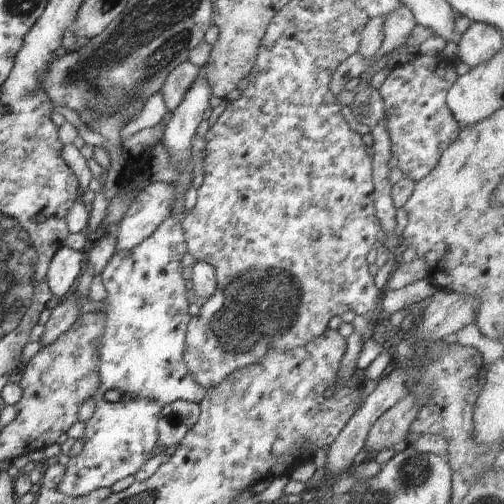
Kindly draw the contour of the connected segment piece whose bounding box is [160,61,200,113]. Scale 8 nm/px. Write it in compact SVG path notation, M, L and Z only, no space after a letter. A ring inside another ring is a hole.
M184 61L166 77L160 92L170 113L179 105L187 88L190 88L191 82L198 74L200 74L199 66L190 63L190 61Z

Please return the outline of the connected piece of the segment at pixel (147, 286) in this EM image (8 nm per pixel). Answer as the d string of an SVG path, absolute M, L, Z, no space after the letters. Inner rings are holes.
M172 212L168 215L164 222L156 229L156 232L151 237L148 237L144 242L139 245L132 247L131 249L120 250L116 249L112 258L109 258L108 264L102 269L101 277L102 284L107 292L107 297L104 301L99 304L96 309L98 311L104 311L107 314L105 329L102 335L102 340L99 342L99 373L101 376L101 385L93 396L94 402L96 403L96 409L93 416L85 422L86 433L84 438L83 451L74 457L70 457L68 464L65 466L65 475L63 476L62 482L58 485L58 490L65 494L69 494L71 497L83 497L84 495L90 494L93 490L110 488L115 485L119 480L136 474L146 463L147 460L153 457L152 450L156 448L157 438L159 435L158 421L160 411L163 406L173 403L174 401L184 399L193 403L199 403L205 395L205 388L200 386L199 382L192 376L192 373L188 370L186 363L183 359L183 350L185 345L185 336L187 326L191 315L188 313L188 300L186 299L186 286L184 285L185 279L182 277L183 256L187 253L187 244L185 241L184 231L181 229L181 220L175 220L172 218ZM108 390L119 390L122 392L122 398L119 401L107 401L104 399L104 394Z

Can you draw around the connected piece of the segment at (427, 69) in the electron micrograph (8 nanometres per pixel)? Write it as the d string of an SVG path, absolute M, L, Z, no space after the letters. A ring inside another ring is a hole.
M418 55L413 60L393 66L391 73L377 90L384 101L385 129L389 134L391 156L398 160L397 167L403 172L403 176L414 182L432 172L444 149L458 138L463 127L446 104L446 95L457 78L457 69L448 64L446 56Z

